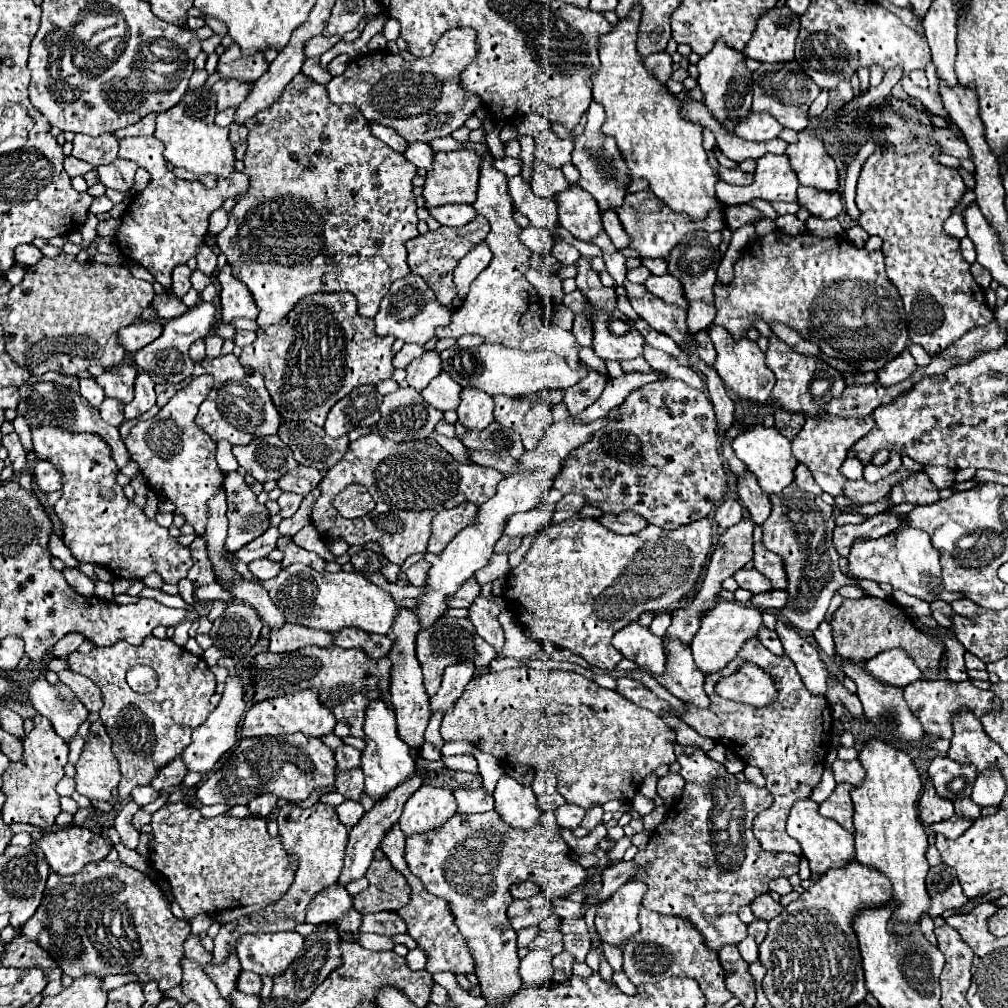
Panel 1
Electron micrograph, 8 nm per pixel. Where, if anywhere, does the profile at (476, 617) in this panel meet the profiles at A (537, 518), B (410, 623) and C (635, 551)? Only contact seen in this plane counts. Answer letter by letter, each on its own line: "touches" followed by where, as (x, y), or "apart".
A: apart
B: apart
C: touches (504, 602)

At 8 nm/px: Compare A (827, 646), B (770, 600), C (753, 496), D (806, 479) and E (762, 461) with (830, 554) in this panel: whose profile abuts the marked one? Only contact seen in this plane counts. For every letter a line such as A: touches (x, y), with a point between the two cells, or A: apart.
A: touches (817, 626)
B: touches (786, 599)
C: touches (770, 511)
D: touches (804, 490)
E: touches (782, 490)

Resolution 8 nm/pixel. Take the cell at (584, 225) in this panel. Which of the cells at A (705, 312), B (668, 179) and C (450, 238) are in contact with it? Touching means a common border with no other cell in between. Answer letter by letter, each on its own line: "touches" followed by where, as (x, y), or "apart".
A: apart
B: apart
C: apart

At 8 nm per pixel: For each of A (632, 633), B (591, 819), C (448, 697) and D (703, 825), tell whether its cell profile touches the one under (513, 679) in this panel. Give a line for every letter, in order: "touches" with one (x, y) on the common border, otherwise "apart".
A: apart
B: touches (593, 805)
C: touches (458, 698)
D: touches (673, 750)

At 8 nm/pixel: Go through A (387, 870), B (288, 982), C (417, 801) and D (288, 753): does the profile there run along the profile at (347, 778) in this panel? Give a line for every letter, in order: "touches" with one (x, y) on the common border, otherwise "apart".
A: apart
B: apart
C: apart
D: touches (336, 778)

